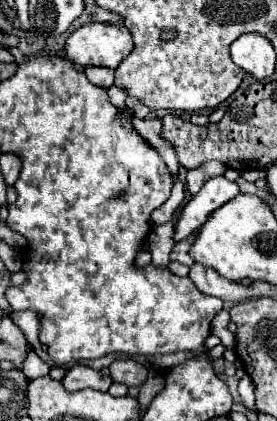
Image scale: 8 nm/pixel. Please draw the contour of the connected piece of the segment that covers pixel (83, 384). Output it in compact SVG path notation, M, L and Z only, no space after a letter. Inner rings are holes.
M73 366L73 368L67 370L67 374L63 378L63 386L69 392L77 392L77 390L83 390L83 388L107 392L109 386L111 386L111 378L101 374L99 370L87 368L87 366Z

